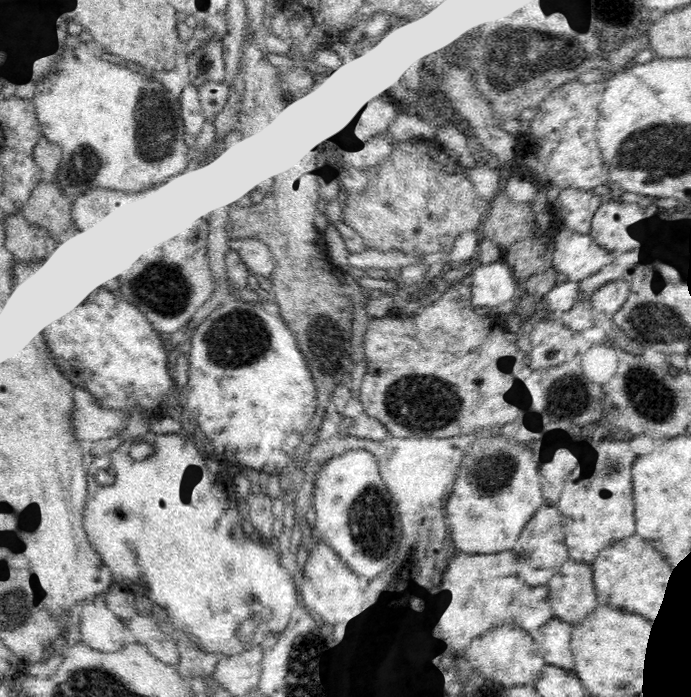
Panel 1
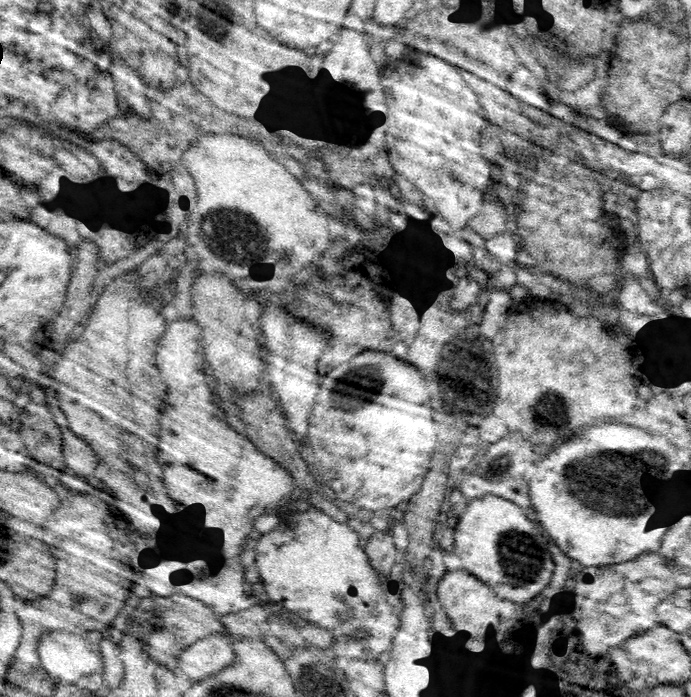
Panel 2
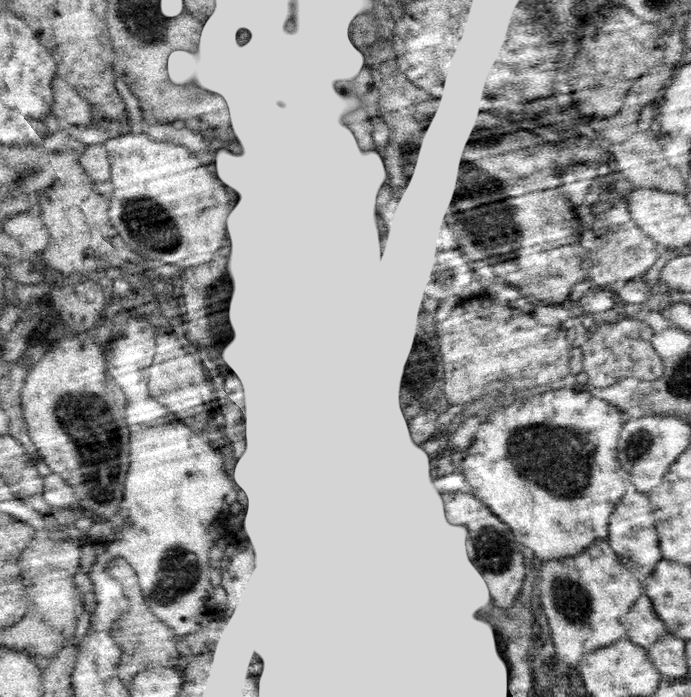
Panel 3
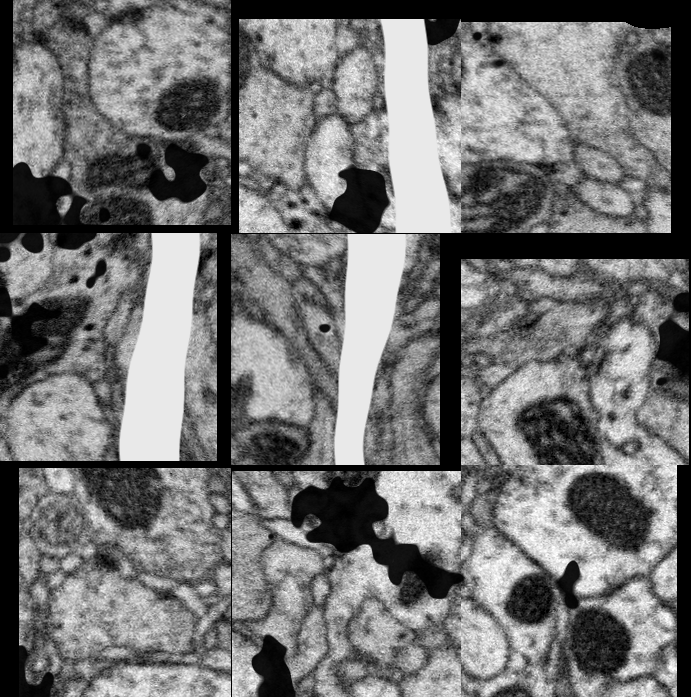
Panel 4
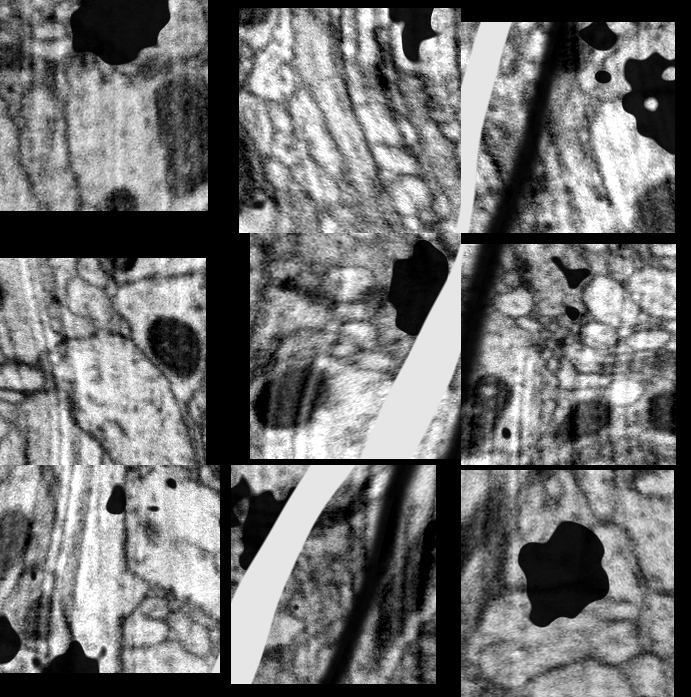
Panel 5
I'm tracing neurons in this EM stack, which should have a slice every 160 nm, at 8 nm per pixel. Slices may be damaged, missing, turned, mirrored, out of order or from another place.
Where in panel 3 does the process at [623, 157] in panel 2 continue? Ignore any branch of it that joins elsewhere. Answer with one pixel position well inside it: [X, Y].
[639, 156]

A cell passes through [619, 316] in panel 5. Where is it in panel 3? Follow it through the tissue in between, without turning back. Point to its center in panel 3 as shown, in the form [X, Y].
[688, 273]

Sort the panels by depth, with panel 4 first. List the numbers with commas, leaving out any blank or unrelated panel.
4, 3, 2, 1, 5

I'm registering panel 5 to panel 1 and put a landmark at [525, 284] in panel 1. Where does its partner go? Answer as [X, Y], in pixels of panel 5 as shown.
[559, 311]

